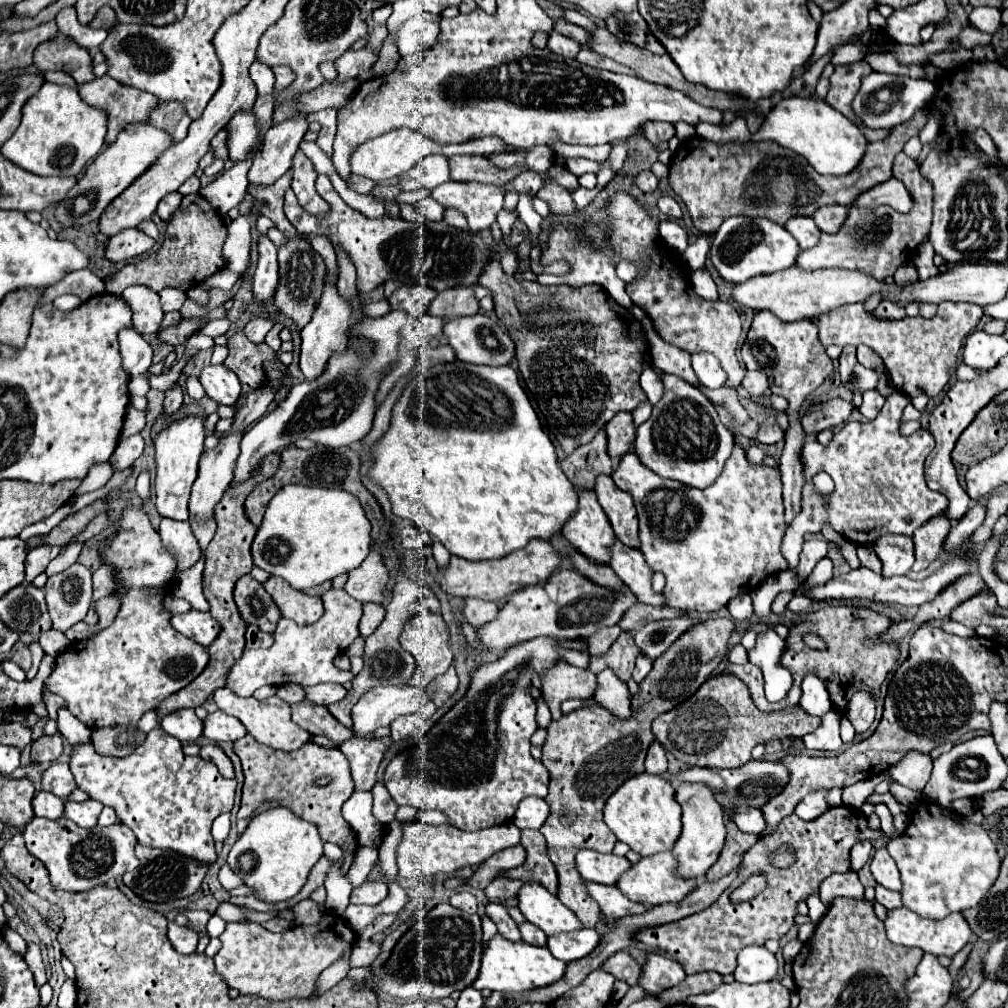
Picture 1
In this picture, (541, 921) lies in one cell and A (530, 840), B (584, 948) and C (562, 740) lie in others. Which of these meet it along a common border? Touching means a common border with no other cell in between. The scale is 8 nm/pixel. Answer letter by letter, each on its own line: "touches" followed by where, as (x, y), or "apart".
A: touches (541, 884)
B: touches (564, 932)
C: touches (570, 909)

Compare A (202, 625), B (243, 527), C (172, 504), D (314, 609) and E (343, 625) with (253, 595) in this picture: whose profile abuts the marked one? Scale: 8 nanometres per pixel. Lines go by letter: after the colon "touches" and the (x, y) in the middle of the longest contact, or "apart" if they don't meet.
A: apart
B: touches (235, 601)
C: apart
D: touches (272, 599)
E: touches (276, 625)

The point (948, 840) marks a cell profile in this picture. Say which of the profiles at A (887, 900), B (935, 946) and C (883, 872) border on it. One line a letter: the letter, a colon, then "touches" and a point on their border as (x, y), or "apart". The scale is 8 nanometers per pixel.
A: touches (900, 899)
B: touches (928, 918)
C: touches (897, 867)

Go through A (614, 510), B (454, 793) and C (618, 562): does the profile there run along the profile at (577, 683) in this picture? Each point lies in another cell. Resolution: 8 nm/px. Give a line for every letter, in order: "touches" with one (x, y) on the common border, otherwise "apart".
A: apart
B: touches (550, 666)
C: apart

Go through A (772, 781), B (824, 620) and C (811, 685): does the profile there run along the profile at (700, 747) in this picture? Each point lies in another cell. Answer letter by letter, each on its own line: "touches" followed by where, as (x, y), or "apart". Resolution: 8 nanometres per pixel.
A: touches (733, 768)
B: touches (751, 695)
C: touches (808, 713)

